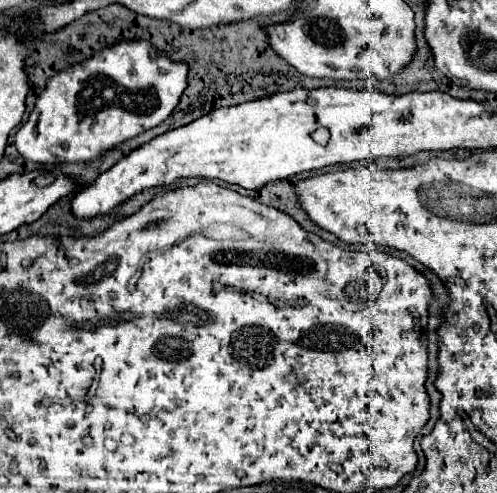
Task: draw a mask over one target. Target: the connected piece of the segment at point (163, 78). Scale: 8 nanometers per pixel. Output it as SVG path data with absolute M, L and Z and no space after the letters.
M120 40L110 48L102 48L92 58L72 64L54 74L40 92L36 106L24 126L16 132L16 148L30 162L62 164L94 160L116 144L138 136L140 132L164 122L178 106L182 92L188 86L188 64L170 60L156 50L148 40Z

